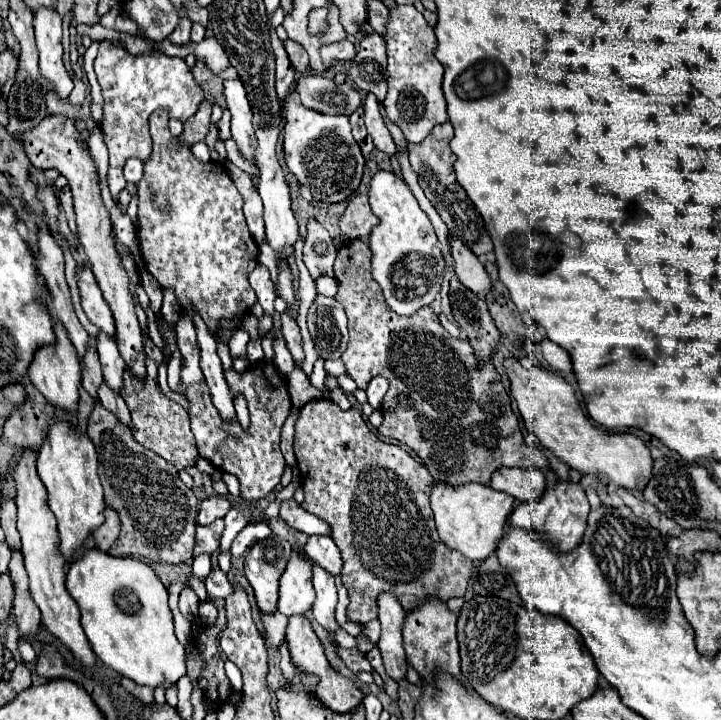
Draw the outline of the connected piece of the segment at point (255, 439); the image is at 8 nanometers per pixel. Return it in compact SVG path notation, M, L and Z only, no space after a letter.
M259 361L247 367L245 373L237 373L235 369L225 369L227 385L231 389L233 399L243 395L247 399L249 409L249 429L243 429L239 421L223 421L211 403L211 395L207 393L205 381L199 385L183 385L179 383L177 393L185 395L189 401L191 415L191 431L197 439L199 455L211 461L219 471L231 473L239 479L241 497L245 501L257 501L267 497L281 481L285 471L285 459L279 451L279 435L285 419L291 413L291 397L287 391L287 379L277 371L273 361Z

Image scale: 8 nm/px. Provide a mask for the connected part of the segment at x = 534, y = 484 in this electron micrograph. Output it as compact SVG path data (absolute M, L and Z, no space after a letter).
M501 467L491 477L491 487L519 501L537 501L545 489L545 475L535 467Z

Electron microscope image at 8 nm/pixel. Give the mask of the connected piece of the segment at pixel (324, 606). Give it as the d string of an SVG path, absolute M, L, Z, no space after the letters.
M313 565L313 585L315 585L315 603L313 603L313 617L315 621L333 635L339 647L345 649L356 648L355 637L343 631L335 619L335 605L337 605L337 589L333 583L333 575L323 571L319 565Z

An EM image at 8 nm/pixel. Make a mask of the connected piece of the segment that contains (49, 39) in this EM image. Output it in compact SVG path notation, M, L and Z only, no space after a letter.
M37 9L33 13L35 41L39 49L41 75L55 85L61 99L69 97L73 89L73 79L63 65L63 45L61 45L61 15L55 9Z

